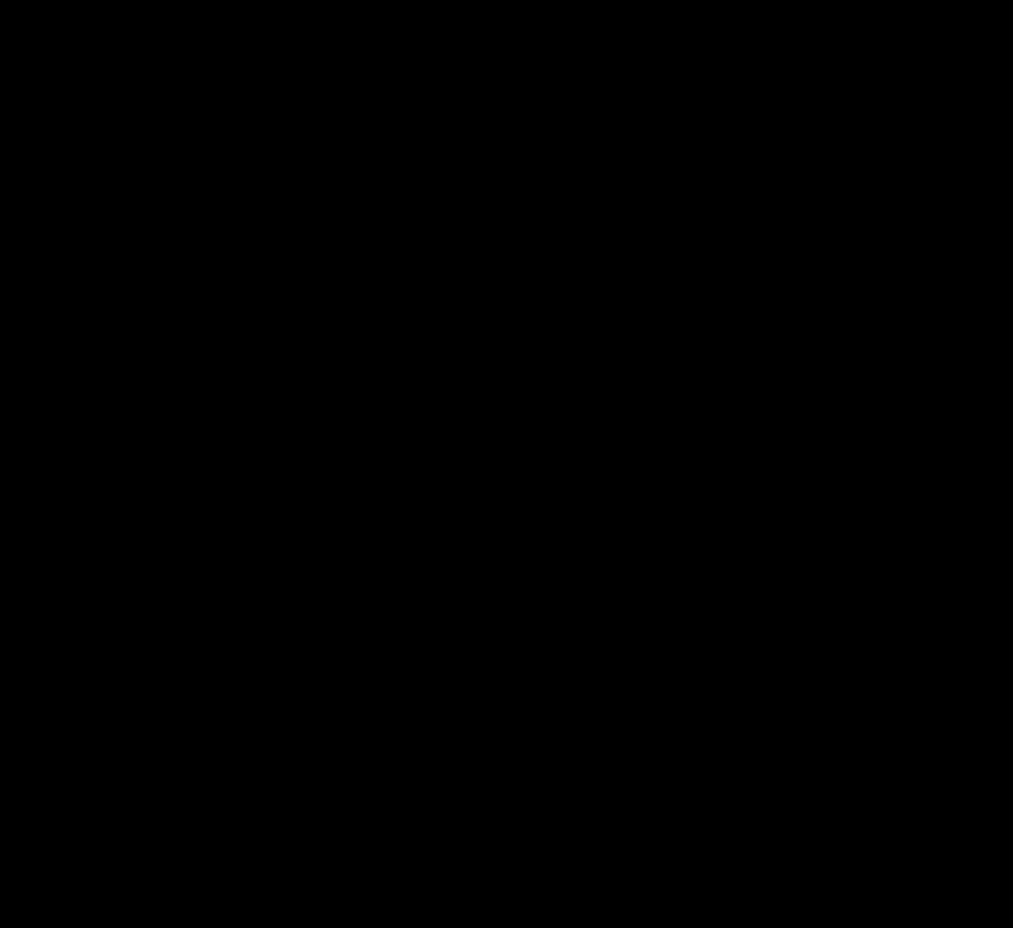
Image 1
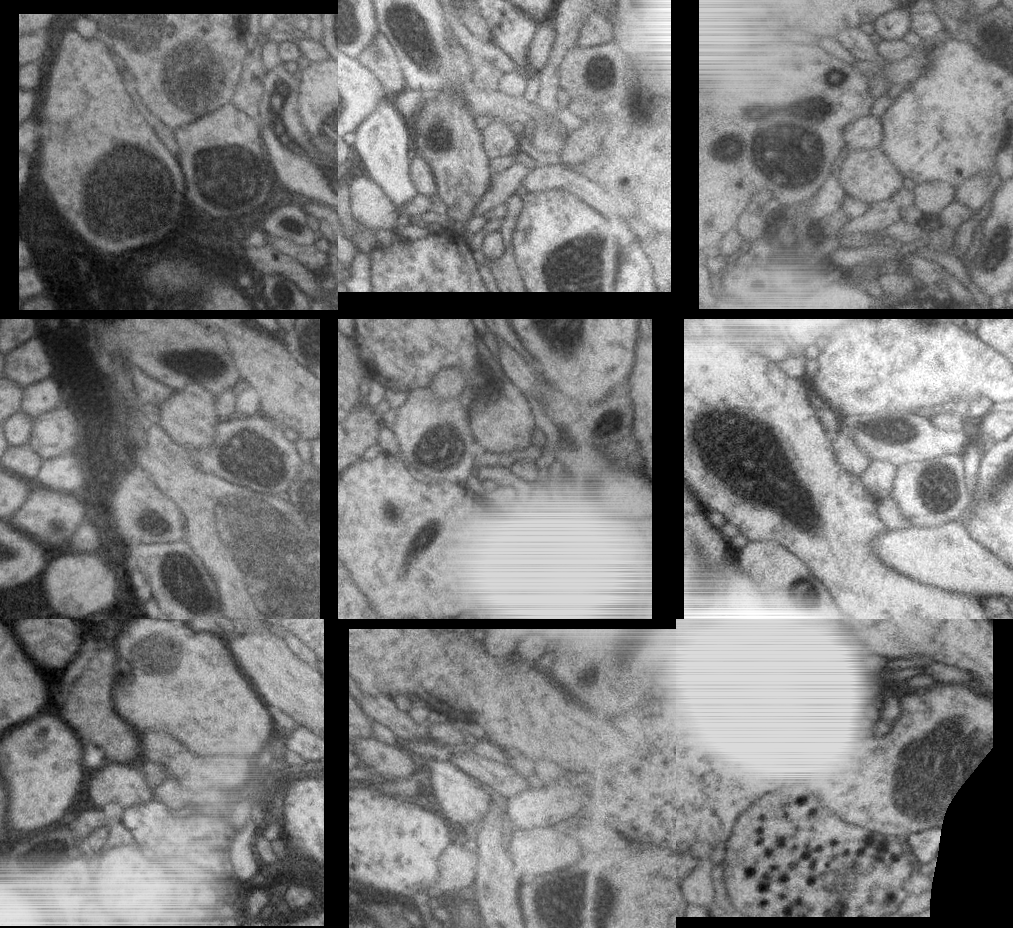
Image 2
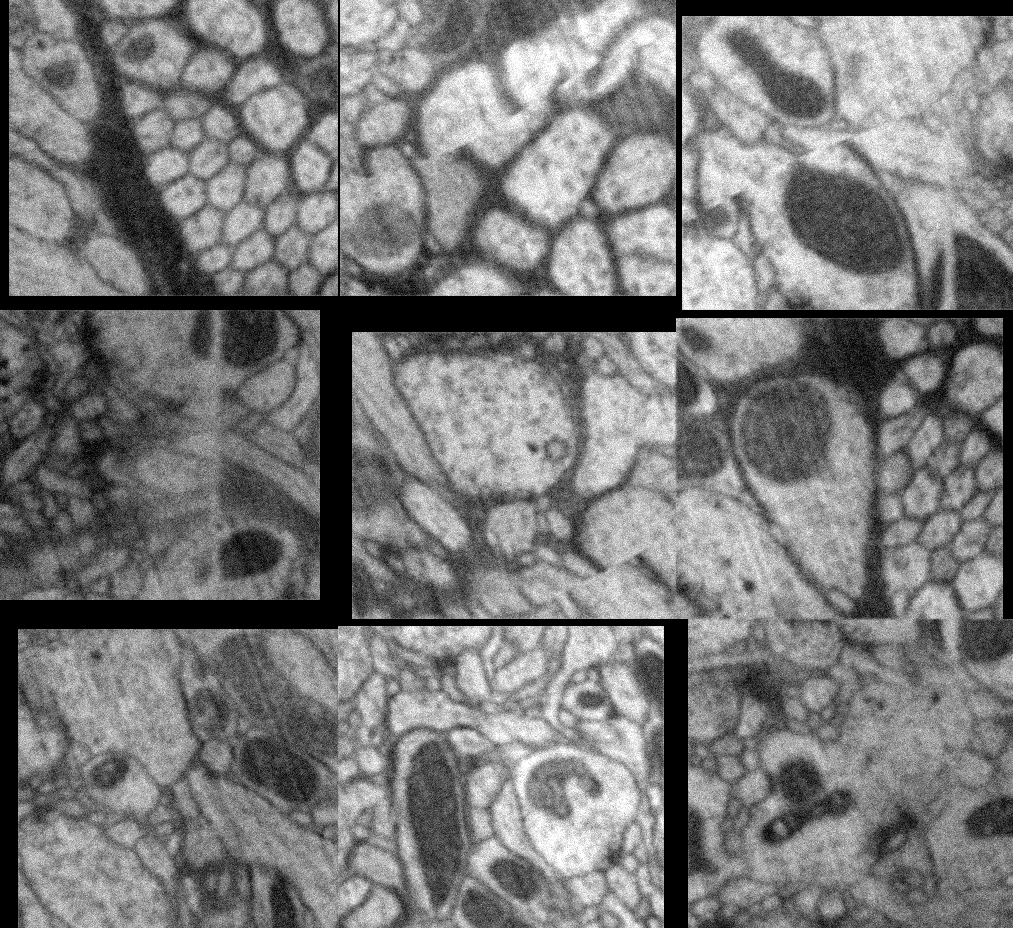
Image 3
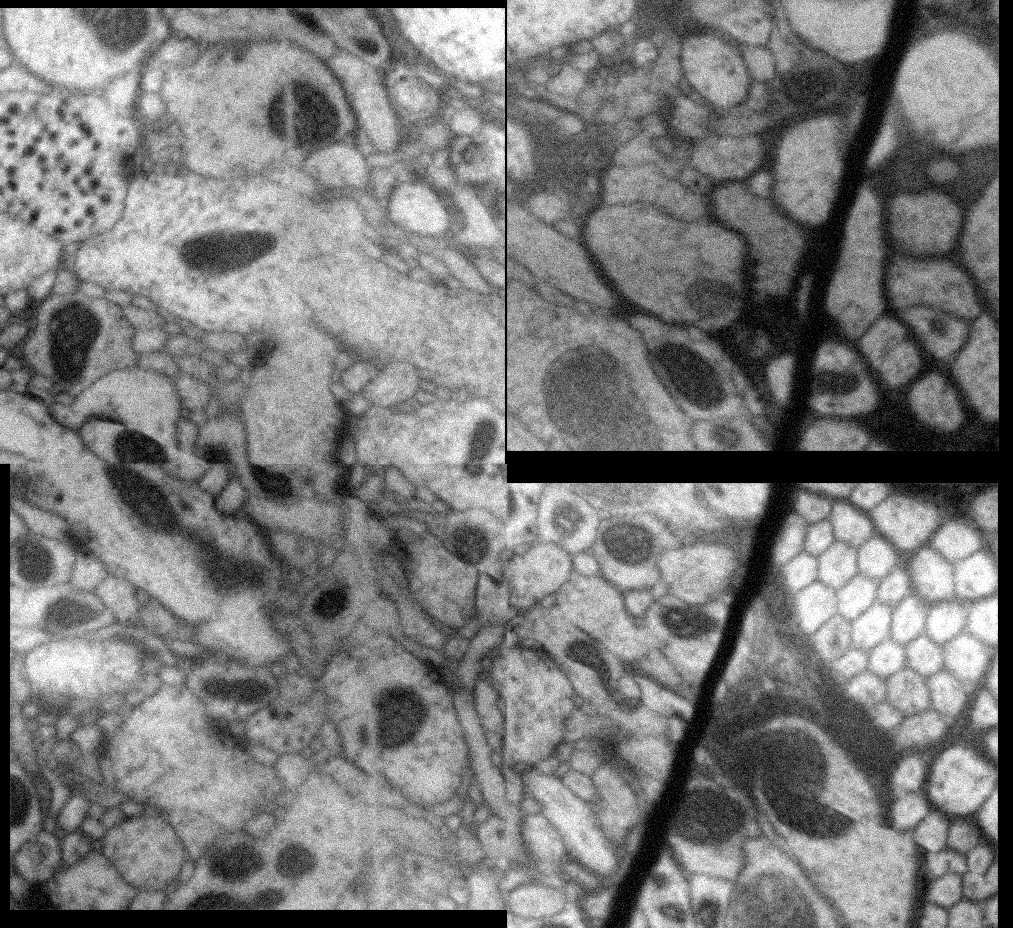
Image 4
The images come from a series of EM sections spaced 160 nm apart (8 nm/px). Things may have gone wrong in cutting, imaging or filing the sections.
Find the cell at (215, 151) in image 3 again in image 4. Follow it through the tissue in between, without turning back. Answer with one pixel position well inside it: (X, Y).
(838, 566)

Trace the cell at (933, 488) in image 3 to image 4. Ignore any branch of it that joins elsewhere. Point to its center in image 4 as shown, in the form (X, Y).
(967, 919)

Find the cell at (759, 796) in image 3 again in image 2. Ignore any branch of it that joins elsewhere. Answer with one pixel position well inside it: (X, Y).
(866, 132)

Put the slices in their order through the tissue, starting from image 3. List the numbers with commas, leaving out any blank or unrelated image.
3, 2, 4

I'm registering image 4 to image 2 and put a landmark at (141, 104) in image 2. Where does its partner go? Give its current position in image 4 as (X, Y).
(827, 886)

